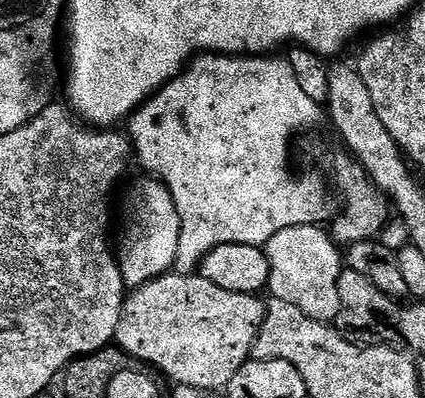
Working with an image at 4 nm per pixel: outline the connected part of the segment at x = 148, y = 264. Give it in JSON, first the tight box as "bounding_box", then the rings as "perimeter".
{"bounding_box":[117,177,181,289],"perimeter":[[[142,177],[127,195],[127,228],[123,244],[118,244],[117,258],[123,286],[134,289],[168,274],[174,268],[177,245],[181,237],[181,221],[169,189],[154,177]]]}

